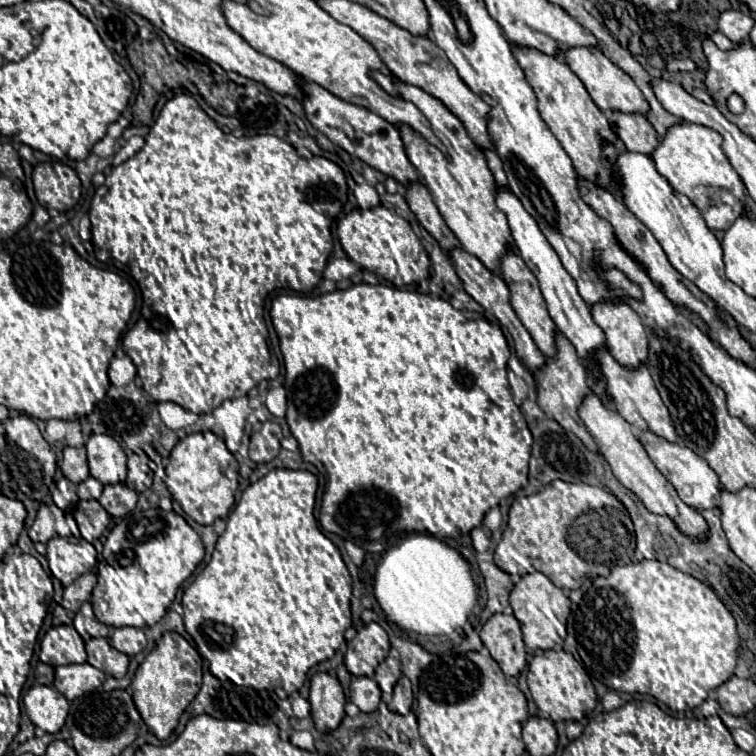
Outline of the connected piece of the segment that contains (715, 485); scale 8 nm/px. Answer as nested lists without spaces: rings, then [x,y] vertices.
[[[643,430],[637,440],[641,440],[645,452],[649,454],[649,458],[653,460],[653,464],[659,468],[659,472],[671,480],[673,488],[677,490],[679,498],[699,510],[699,508],[715,508],[719,506],[719,494],[721,494],[721,482],[717,478],[717,474],[709,468],[709,464],[705,464],[705,460],[701,460],[701,456],[697,456],[691,448],[687,446],[681,446],[677,442],[669,442],[669,440],[661,440],[661,436],[649,432],[649,430]]]

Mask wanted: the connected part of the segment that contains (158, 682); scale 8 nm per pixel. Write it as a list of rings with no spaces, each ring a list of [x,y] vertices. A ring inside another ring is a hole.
[[[165,632],[155,650],[151,650],[141,666],[137,668],[131,690],[133,690],[133,702],[149,726],[149,730],[159,738],[165,740],[175,730],[179,716],[189,706],[189,702],[195,698],[195,694],[201,688],[201,656],[199,652],[177,632]]]

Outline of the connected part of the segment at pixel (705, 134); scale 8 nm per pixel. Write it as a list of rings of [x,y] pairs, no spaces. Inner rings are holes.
[[[683,122],[667,130],[665,138],[651,156],[657,172],[661,172],[661,176],[665,176],[679,194],[685,194],[699,208],[705,224],[711,230],[727,230],[745,208],[745,186],[737,172],[733,172],[733,166],[721,150],[721,144],[723,138],[715,130]]]

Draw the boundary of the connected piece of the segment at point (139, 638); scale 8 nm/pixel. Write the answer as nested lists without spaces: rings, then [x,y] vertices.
[[[115,628],[111,636],[111,646],[127,656],[135,656],[145,648],[145,634],[141,628]]]

